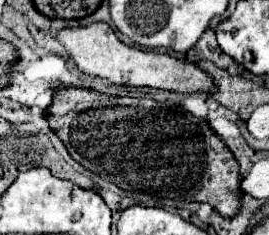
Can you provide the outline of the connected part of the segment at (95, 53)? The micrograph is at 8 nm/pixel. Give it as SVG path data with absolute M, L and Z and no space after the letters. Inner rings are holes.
M91 23L87 27L63 29L59 33L59 41L63 43L67 53L73 57L73 61L85 75L97 75L115 85L155 87L155 89L167 89L175 93L213 93L213 87L215 87L213 77L193 63L175 59L167 53L141 51L121 43L107 23Z

